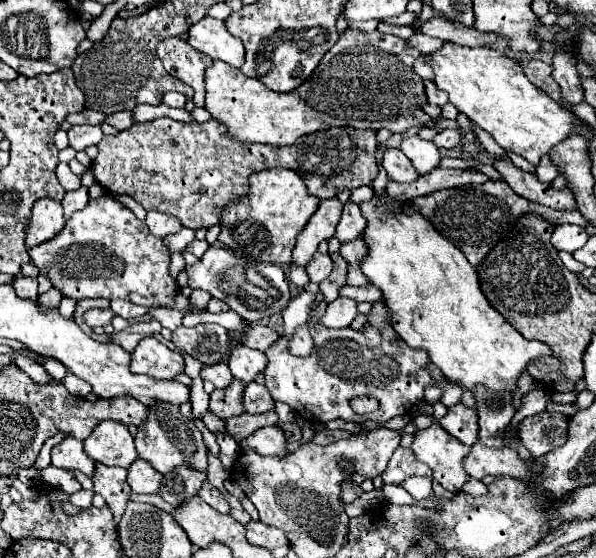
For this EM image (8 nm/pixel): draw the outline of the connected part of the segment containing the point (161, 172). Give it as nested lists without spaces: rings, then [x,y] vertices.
[[[167,116],[131,126],[117,136],[105,136],[99,142],[99,154],[93,160],[93,178],[109,194],[135,198],[145,210],[159,210],[181,218],[187,228],[215,226],[231,202],[249,192],[249,174],[283,166],[295,170],[307,184],[309,194],[333,198],[343,190],[371,184],[377,174],[375,130],[335,128],[323,134],[309,134],[291,146],[247,144],[235,140],[223,122],[177,122]]]

